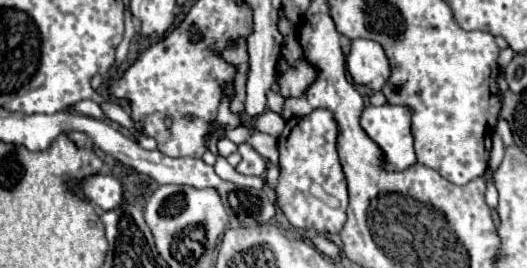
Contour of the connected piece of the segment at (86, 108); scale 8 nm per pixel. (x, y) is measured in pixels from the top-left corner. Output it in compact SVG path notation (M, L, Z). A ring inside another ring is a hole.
M82 100L82 102L78 102L78 104L74 106L74 110L80 112L80 114L84 114L84 116L90 114L92 118L104 118L100 106L98 106L94 100Z

